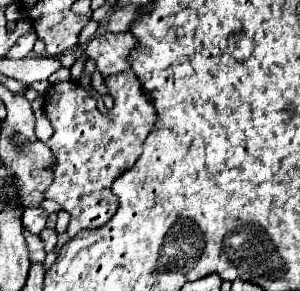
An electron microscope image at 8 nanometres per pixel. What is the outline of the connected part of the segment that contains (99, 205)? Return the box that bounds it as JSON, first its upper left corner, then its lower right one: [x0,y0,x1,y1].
[44,69,156,237]

